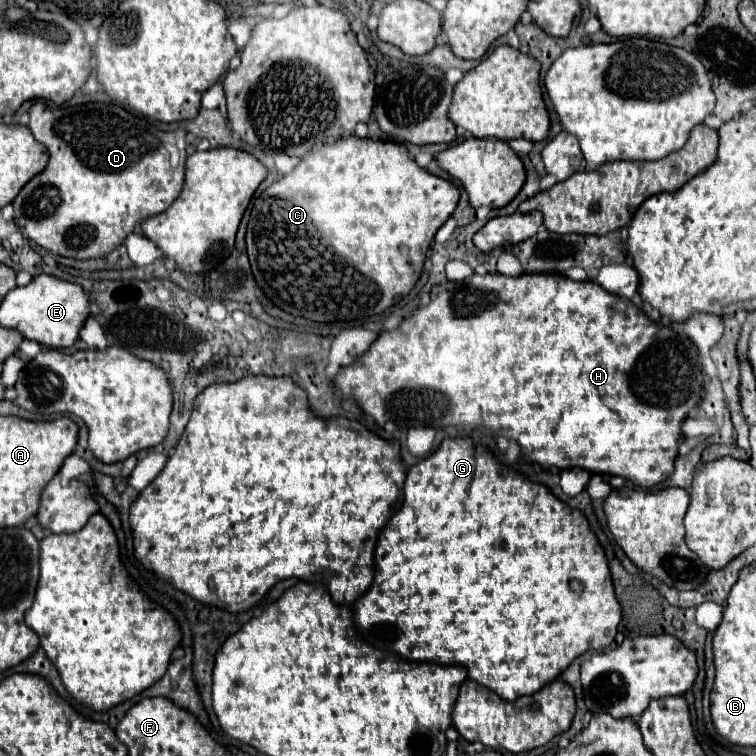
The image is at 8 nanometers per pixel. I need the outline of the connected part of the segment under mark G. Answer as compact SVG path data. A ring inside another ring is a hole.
M444 438L442 444L420 460L416 466L408 468L406 476L406 498L402 508L388 520L376 548L376 576L370 590L360 596L354 602L354 622L358 632L380 650L392 650L400 654L406 660L418 660L418 662L436 662L436 664L462 664L468 670L468 678L476 680L478 684L494 690L504 700L516 700L518 696L532 694L540 690L544 684L556 680L580 654L586 650L600 650L614 642L616 628L620 624L620 604L614 596L612 576L608 568L608 560L604 556L604 548L600 546L596 534L590 530L586 516L570 508L568 504L560 502L548 486L530 482L520 472L502 466L494 454L478 444L474 446L472 440L466 438ZM572 580L578 580L582 584L578 592L570 586Z

